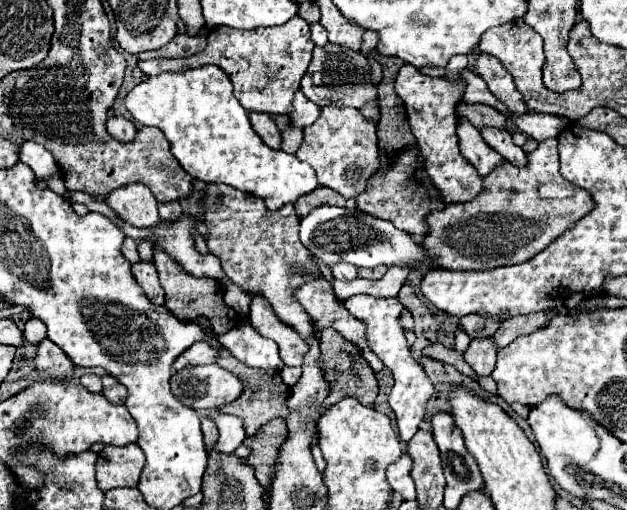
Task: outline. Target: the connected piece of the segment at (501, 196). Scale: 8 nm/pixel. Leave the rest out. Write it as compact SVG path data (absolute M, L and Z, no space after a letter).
M557 139L541 141L527 159L527 167L505 163L489 173L473 201L445 205L441 211L429 213L429 219L425 219L429 223L429 235L425 235L421 245L437 259L439 267L451 271L483 271L529 261L553 239L573 229L575 223L595 207L593 197L581 187L575 187L575 193L567 199L539 197L543 183L561 177Z

